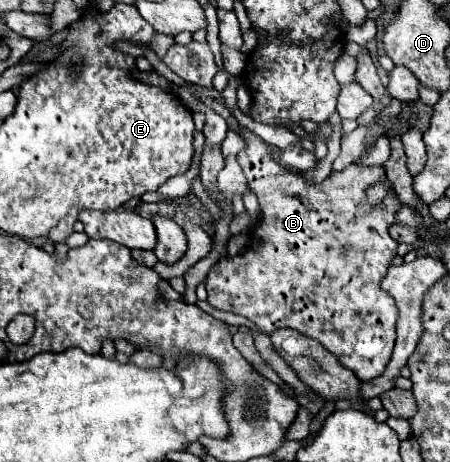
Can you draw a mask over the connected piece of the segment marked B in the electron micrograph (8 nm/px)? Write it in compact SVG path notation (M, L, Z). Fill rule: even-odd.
M242 126L242 138L246 148L238 154L238 160L250 188L258 196L262 212L252 236L276 238L254 238L248 252L218 260L206 278L208 302L218 310L234 312L252 320L258 330L266 334L280 328L298 330L300 334L318 340L328 352L336 354L338 360L362 382L378 378L390 360L398 320L396 302L380 288L380 282L396 258L398 242L388 234L388 228L396 220L400 204L394 190L390 190L376 206L366 198L370 186L386 180L384 166L350 164L342 172L330 174L322 184L310 184L302 176L294 176L294 172L280 168L272 160L272 148L246 126Z

